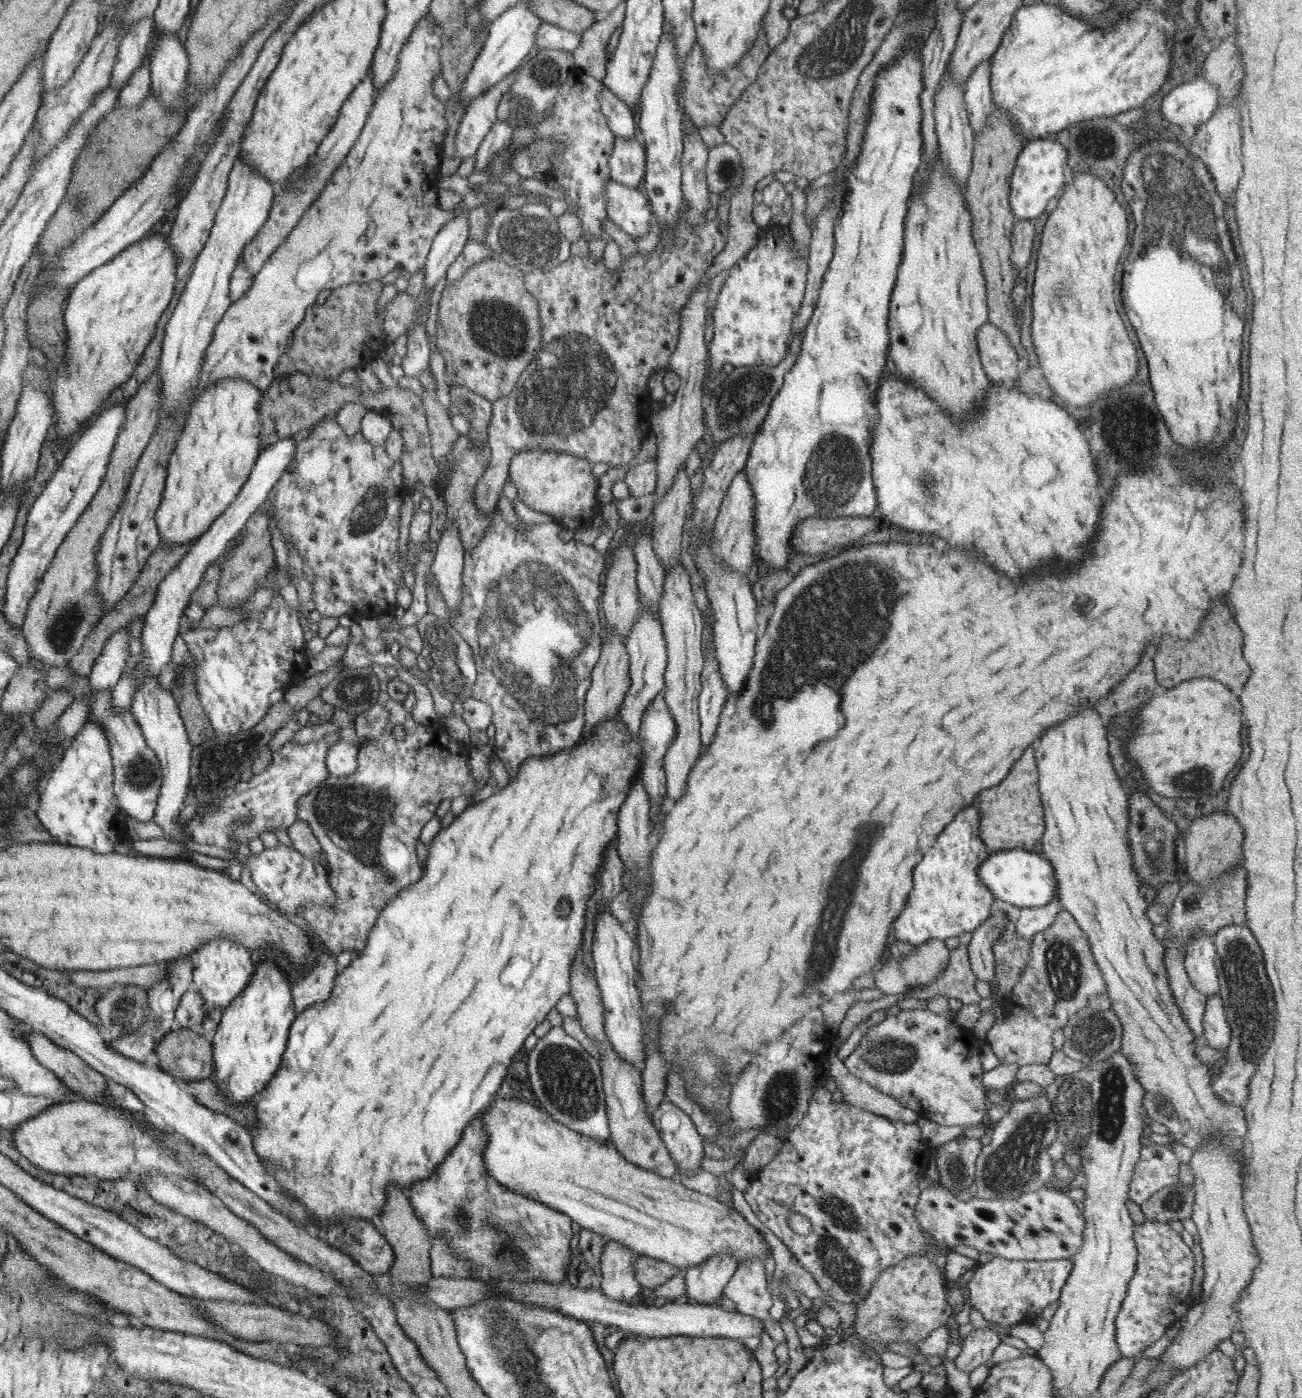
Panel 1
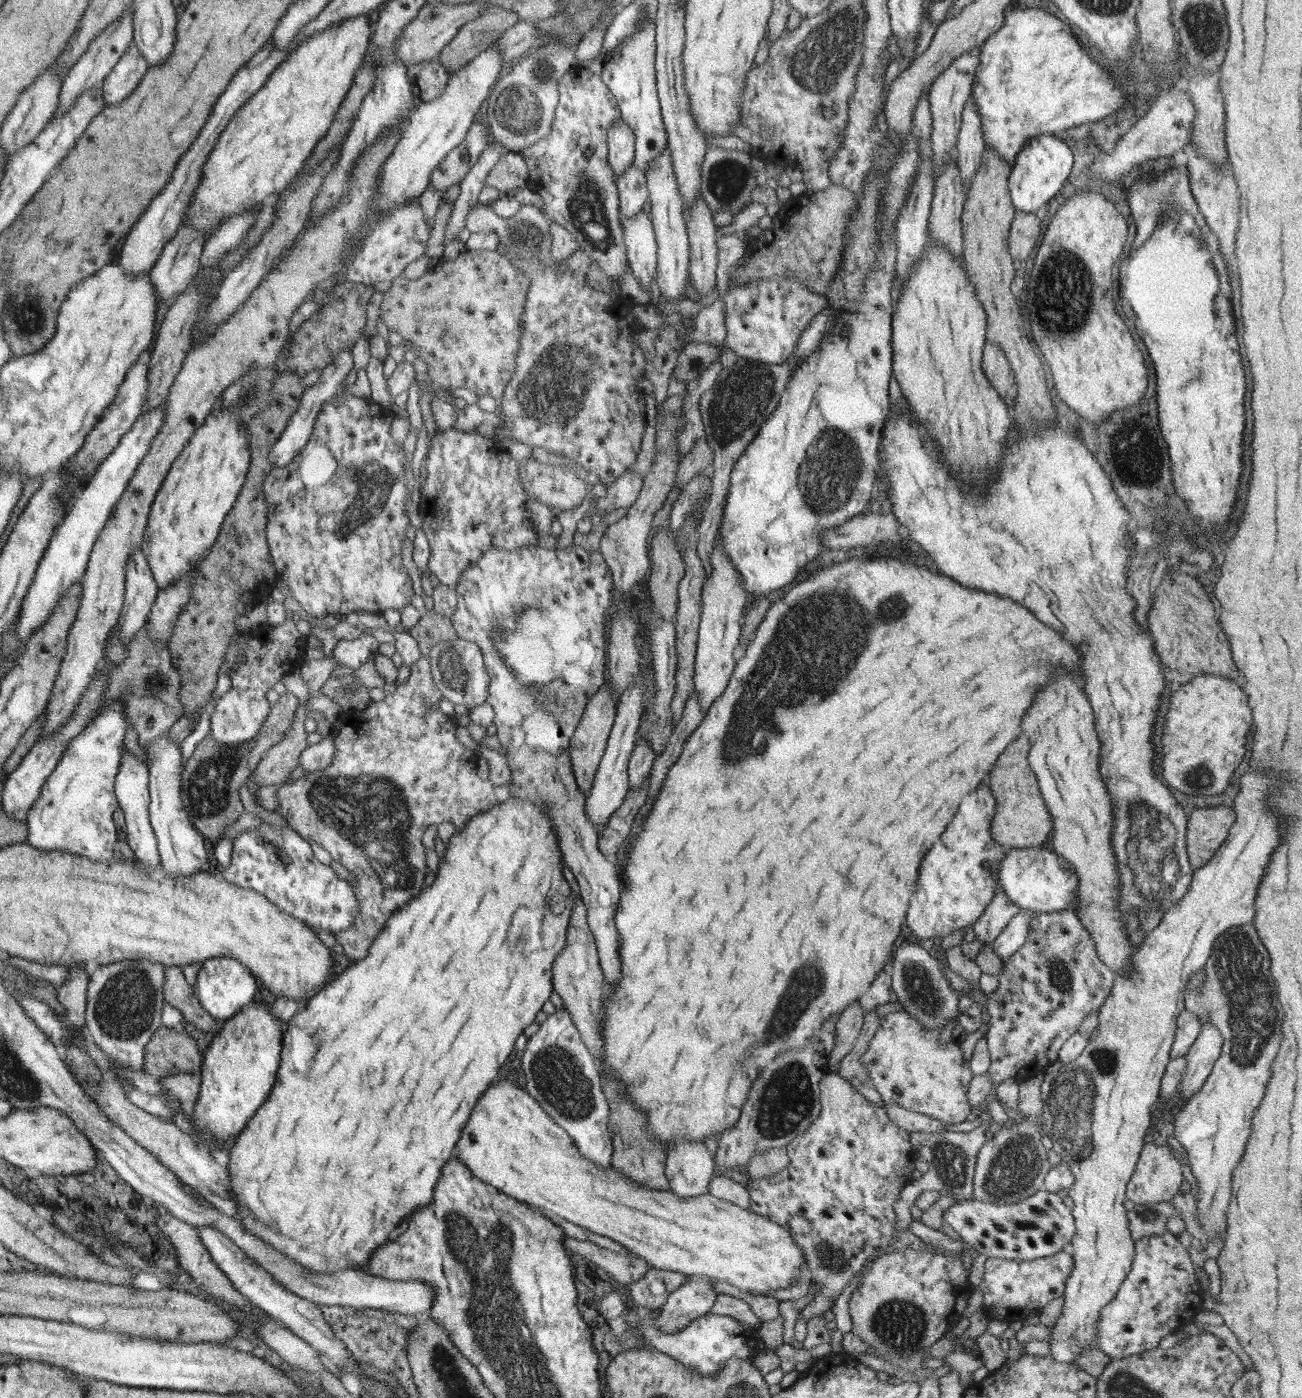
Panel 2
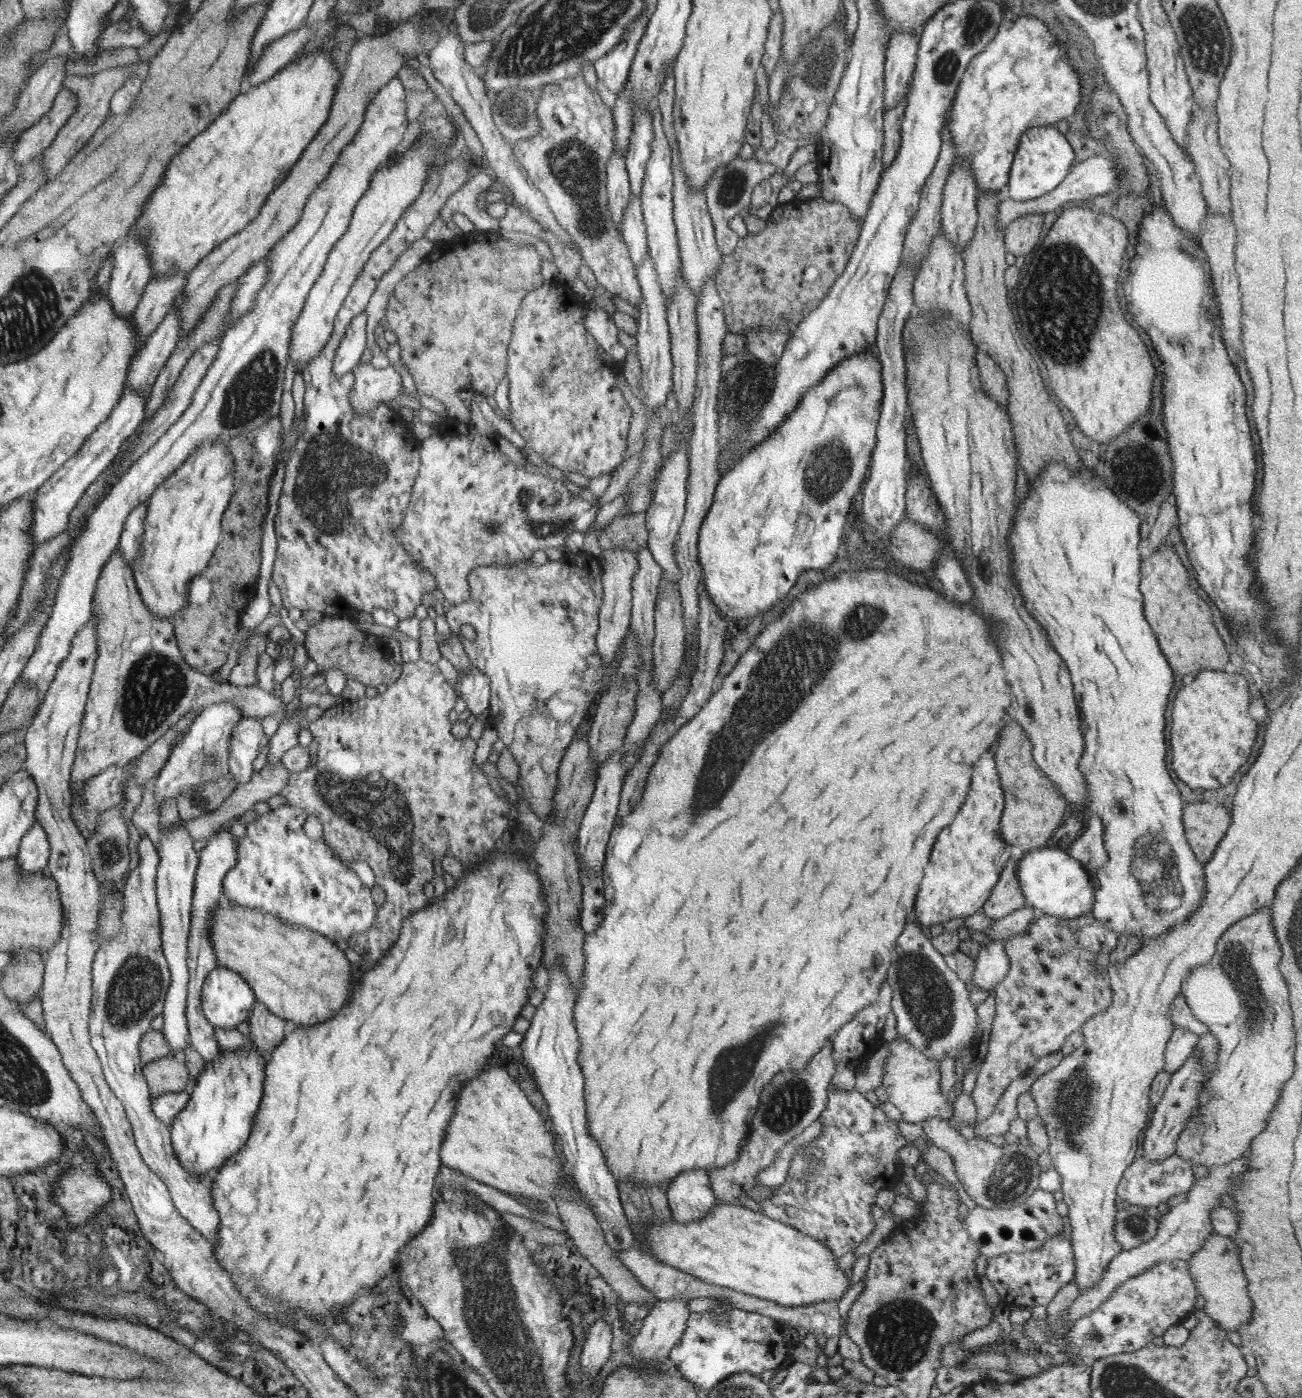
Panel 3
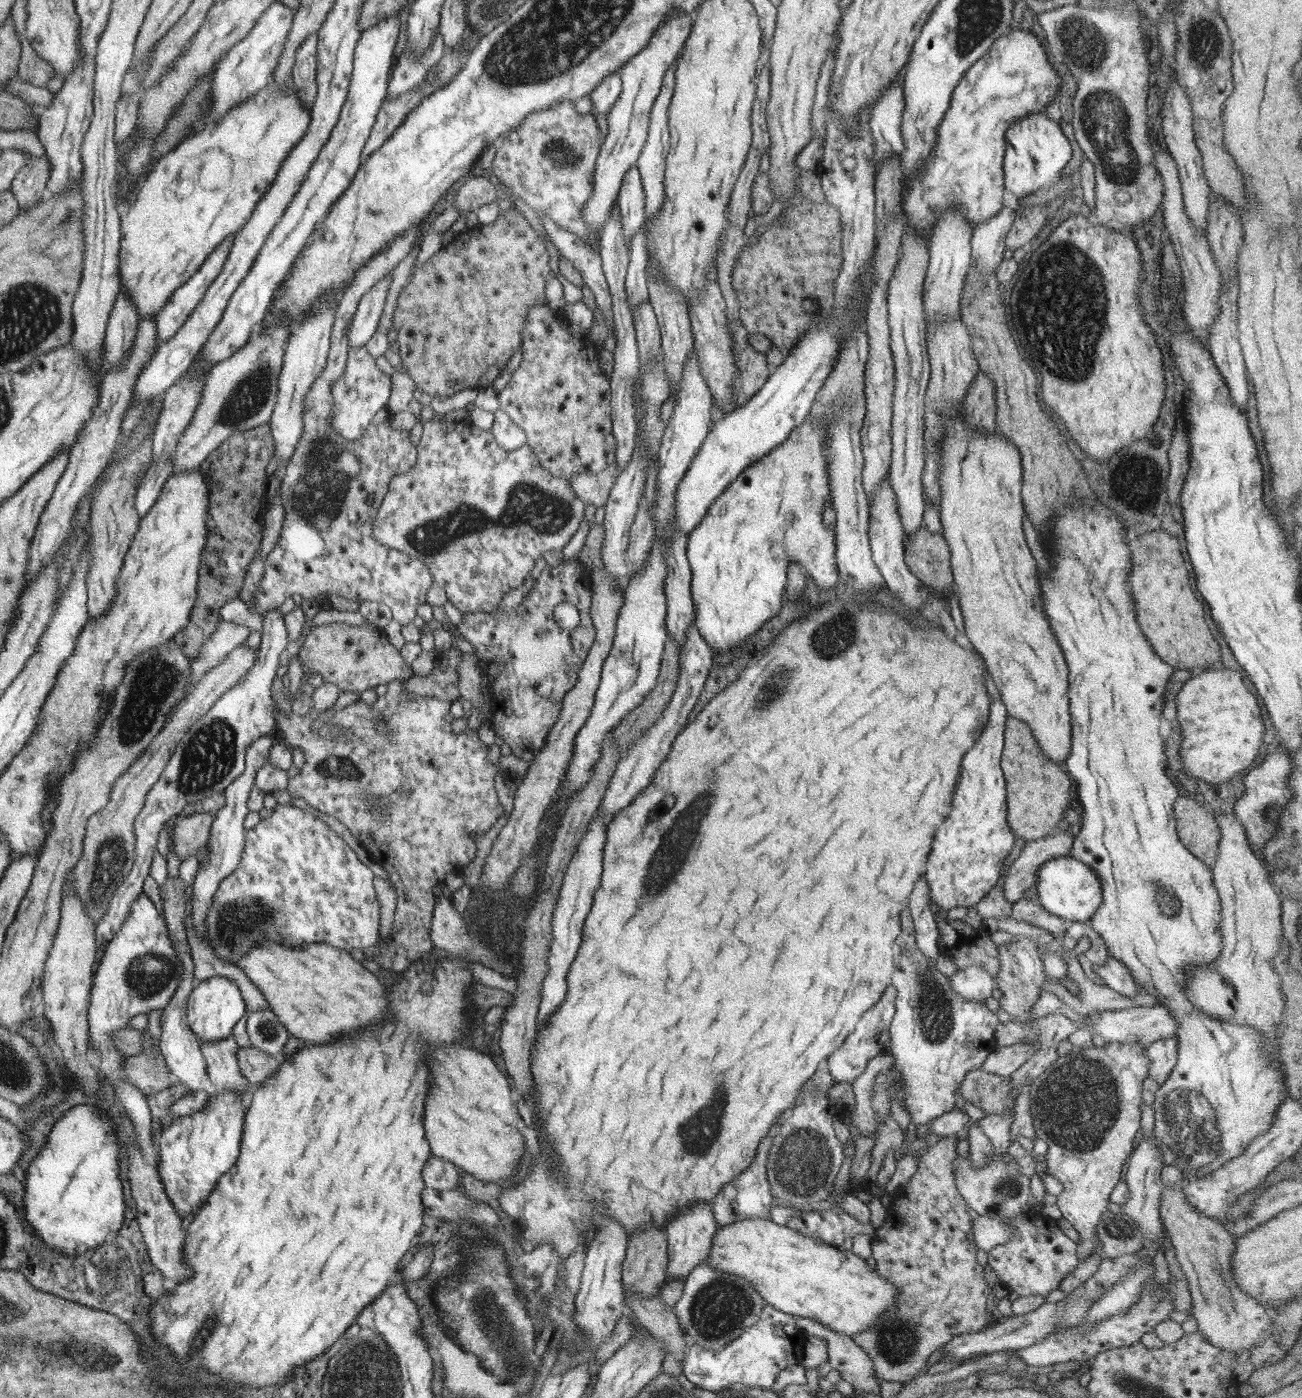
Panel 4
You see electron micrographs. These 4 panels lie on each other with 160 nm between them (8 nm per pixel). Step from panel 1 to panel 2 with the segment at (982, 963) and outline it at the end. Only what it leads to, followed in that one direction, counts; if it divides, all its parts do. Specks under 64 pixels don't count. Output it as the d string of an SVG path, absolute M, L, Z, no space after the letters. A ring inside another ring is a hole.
M997 888L981 916L973 923L975 940L979 941L981 946L991 944L998 932L1017 914L1017 910L1016 904Z

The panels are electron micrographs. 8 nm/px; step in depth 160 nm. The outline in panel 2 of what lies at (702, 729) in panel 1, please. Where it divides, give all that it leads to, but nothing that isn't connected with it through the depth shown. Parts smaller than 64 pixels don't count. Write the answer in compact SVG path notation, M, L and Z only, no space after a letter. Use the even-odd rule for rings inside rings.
M715 534L711 555L709 557L710 577L702 585L700 593L700 615L694 656L693 684L697 691L697 700L704 713L708 706L724 692L727 679L734 668L733 648L739 638L740 616L747 602L747 593L740 585L740 576L731 561L721 552L721 534Z

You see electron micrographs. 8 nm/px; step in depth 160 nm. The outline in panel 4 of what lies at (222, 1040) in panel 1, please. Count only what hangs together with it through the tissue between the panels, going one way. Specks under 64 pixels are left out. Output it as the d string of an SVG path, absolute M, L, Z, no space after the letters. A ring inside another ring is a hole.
M215 1092L199 1112L187 1114L185 1117L173 1117L169 1127L155 1137L159 1148L156 1170L160 1174L161 1184L164 1185L164 1193L184 1224L189 1222L188 1214L195 1214L206 1202L220 1177L236 1162L240 1154L248 1099L246 1092Z

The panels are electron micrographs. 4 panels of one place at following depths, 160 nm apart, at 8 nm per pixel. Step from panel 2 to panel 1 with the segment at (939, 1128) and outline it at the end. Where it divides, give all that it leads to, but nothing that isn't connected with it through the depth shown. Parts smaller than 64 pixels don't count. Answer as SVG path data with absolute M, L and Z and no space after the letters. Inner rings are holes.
M831 1060L829 1077L833 1078L833 1082L835 1082L845 1103L889 1120L900 1120L905 1124L914 1124L919 1118L913 1110L905 1108L895 1099L884 1093L881 1094L865 1082L854 1078L840 1060Z

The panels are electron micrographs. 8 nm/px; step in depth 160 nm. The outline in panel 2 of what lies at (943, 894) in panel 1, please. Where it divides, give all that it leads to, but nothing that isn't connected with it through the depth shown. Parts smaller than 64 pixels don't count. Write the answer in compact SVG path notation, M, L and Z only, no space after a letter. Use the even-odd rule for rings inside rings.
M979 784L975 792L963 796L959 812L939 836L939 844L931 846L925 854L919 868L919 886L908 900L904 920L917 941L938 936L943 938L953 930L973 924L989 904L998 888L998 864L1006 855L989 832L994 812L995 800L989 788Z

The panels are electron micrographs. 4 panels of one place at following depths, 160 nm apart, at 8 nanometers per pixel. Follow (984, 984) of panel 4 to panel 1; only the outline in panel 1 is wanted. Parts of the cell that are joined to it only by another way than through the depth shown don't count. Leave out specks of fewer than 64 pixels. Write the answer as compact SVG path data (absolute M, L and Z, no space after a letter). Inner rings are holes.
M1056 898L1037 907L1020 908L1019 917L1014 921L1014 931L1022 938L1032 938L1036 932L1047 928L1059 912Z

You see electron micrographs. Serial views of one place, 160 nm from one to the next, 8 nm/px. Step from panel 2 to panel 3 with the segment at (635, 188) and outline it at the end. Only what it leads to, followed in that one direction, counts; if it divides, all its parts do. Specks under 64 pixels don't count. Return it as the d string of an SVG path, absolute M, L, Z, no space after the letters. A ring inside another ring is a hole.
M630 195L620 222L620 237L627 247L634 269L646 256L646 232L640 204L639 195Z

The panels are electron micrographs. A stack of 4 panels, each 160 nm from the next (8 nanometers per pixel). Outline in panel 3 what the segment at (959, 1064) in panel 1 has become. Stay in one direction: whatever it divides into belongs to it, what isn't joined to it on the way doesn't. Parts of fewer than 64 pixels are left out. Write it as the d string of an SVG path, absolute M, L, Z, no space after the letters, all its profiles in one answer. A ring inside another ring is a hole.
M895 1036L891 1042L883 1044L889 1048L889 1057L885 1059L881 1087L887 1094L887 1101L900 1111L902 1120L919 1123L929 1117L938 1117L949 1121L955 1104L947 1103L947 1094L940 1091L939 1062L929 1061L921 1052L912 1049L903 1037Z

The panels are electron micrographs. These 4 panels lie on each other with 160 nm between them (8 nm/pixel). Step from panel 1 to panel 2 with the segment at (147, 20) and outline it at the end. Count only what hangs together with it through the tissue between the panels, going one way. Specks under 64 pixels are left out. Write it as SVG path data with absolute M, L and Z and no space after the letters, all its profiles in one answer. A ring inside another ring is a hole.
M134 43L120 57L109 75L101 83L106 105L117 104L129 97L146 74L148 65Z

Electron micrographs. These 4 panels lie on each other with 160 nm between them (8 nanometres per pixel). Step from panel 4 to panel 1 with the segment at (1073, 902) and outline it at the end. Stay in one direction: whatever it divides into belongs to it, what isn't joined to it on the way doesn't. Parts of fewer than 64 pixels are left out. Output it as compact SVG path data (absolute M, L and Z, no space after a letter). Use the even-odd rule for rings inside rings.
M1009 849L989 853L980 864L977 874L979 882L991 891L994 898L1009 902L1014 907L1037 907L1057 897L1056 880L1051 863L1031 850Z

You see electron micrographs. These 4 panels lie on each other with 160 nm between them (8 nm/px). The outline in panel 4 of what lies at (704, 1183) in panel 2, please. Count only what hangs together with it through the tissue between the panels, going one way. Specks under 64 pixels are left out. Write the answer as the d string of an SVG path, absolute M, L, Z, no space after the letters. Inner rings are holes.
M704 1200L691 1202L689 1210L679 1212L674 1218L675 1220L666 1222L664 1227L668 1256L664 1276L666 1280L670 1280L670 1278L674 1278L674 1280L686 1278L688 1272L694 1266L705 1262L711 1248L713 1235L717 1229L713 1213L710 1211L710 1204L709 1202L704 1202Z

